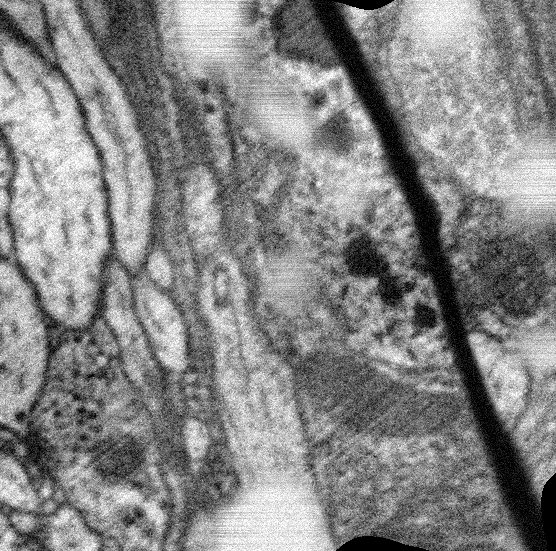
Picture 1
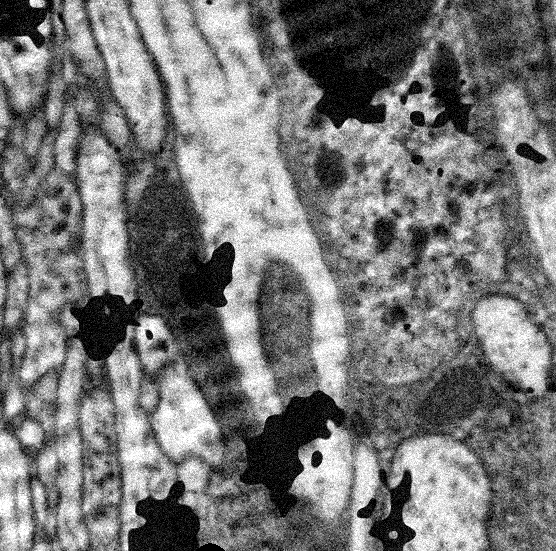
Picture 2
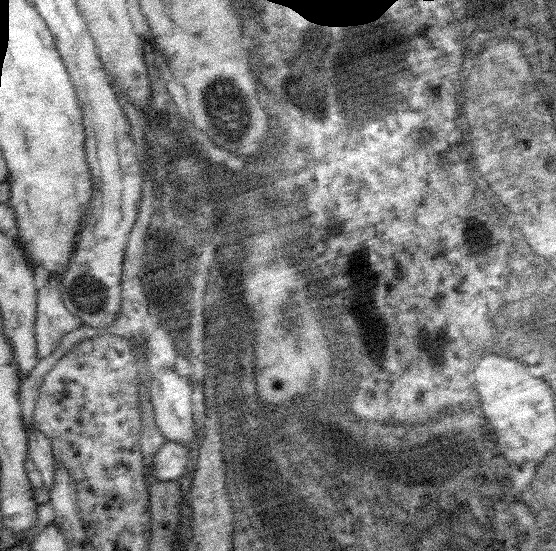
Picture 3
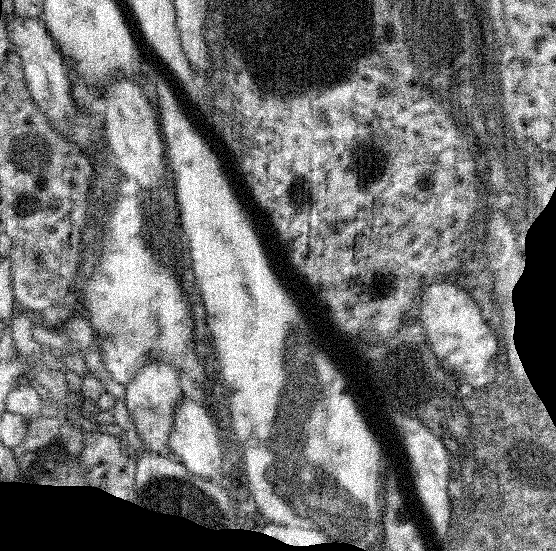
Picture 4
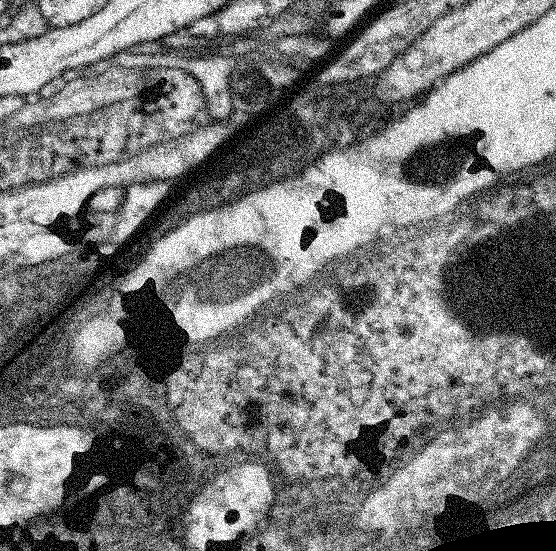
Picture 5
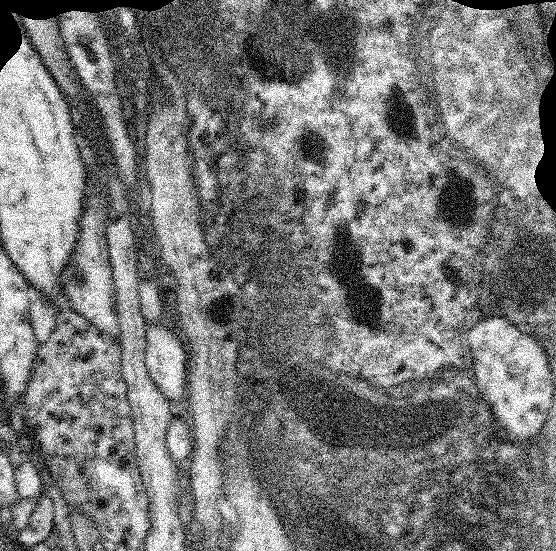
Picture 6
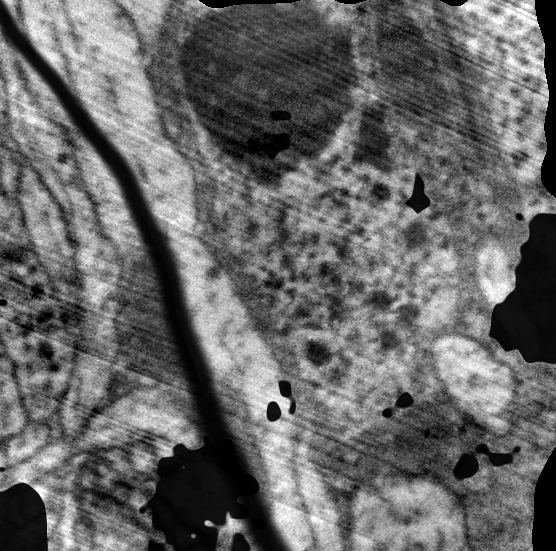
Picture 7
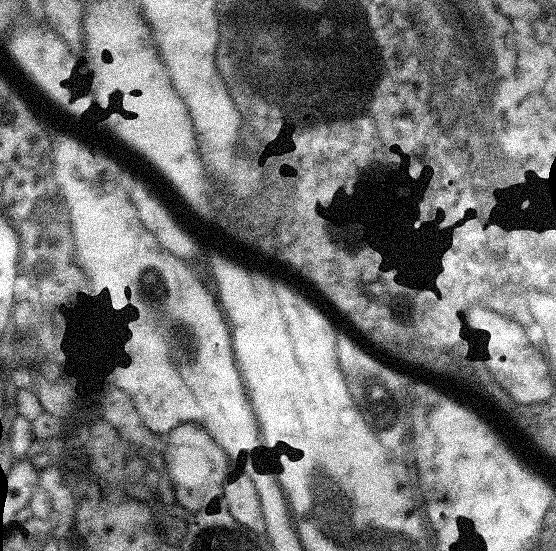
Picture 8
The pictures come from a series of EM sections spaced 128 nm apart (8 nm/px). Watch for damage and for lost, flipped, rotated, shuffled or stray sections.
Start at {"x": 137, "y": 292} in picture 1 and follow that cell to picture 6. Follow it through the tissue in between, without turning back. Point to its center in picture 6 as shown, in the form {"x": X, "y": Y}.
{"x": 166, "y": 360}

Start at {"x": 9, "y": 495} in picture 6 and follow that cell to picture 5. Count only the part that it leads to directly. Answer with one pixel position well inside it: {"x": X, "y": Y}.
{"x": 65, "y": 2}

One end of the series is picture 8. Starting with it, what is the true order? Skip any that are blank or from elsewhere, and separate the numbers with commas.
8, 4, 7, 2, 5, 3, 6, 1

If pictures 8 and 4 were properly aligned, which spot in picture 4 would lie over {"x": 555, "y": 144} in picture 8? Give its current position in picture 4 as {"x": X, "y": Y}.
{"x": 546, "y": 125}

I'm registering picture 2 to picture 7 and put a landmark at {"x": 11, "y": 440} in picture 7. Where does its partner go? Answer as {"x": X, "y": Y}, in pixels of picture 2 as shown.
{"x": 20, "y": 355}

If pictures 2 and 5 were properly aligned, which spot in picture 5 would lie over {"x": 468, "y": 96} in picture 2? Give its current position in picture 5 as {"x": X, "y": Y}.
{"x": 466, "y": 413}

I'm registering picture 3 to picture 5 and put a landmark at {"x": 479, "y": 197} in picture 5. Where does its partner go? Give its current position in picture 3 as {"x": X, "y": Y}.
{"x": 268, "y": 84}

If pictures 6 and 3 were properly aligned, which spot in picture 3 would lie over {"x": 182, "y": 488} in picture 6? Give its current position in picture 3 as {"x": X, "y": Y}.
{"x": 182, "y": 509}

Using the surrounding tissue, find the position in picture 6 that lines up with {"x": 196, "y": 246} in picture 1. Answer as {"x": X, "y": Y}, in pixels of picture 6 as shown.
{"x": 176, "y": 254}

